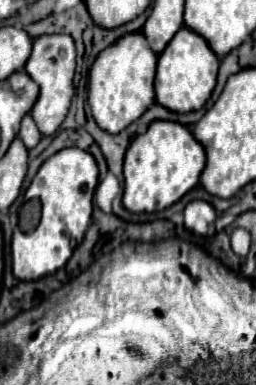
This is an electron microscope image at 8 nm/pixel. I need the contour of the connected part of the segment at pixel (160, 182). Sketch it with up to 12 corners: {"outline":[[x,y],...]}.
{"outline":[[154,121],[124,159],[122,205],[162,211],[206,167],[192,133]]}

